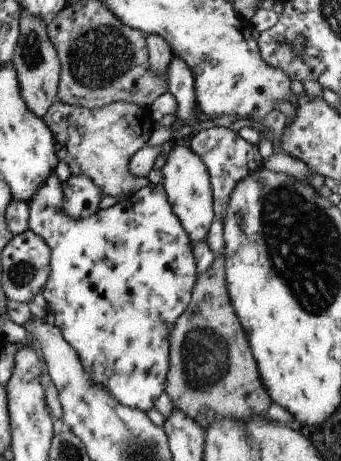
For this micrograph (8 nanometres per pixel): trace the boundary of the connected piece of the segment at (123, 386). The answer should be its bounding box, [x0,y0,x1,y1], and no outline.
[29,172,198,412]

